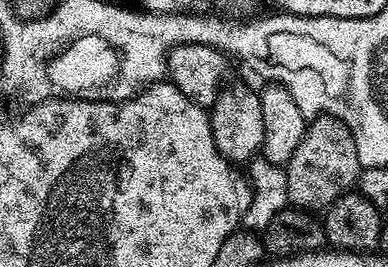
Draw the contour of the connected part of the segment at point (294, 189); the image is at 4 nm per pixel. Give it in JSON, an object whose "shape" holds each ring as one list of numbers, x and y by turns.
{"shape":[[321,115,307,126,298,151,286,166,288,200,298,209,323,211,359,182,361,168,352,129,343,120]]}

